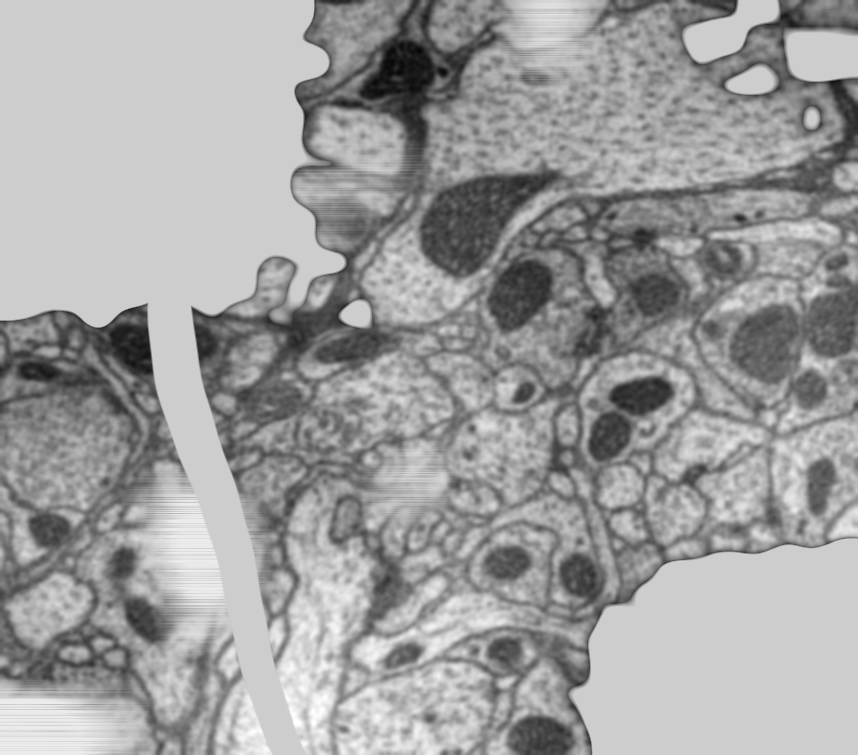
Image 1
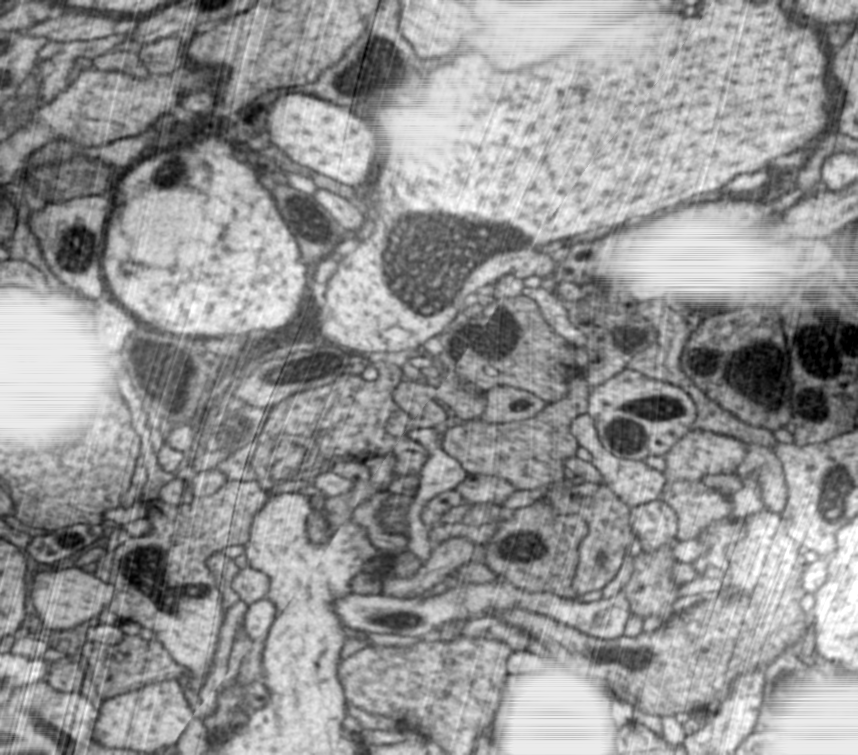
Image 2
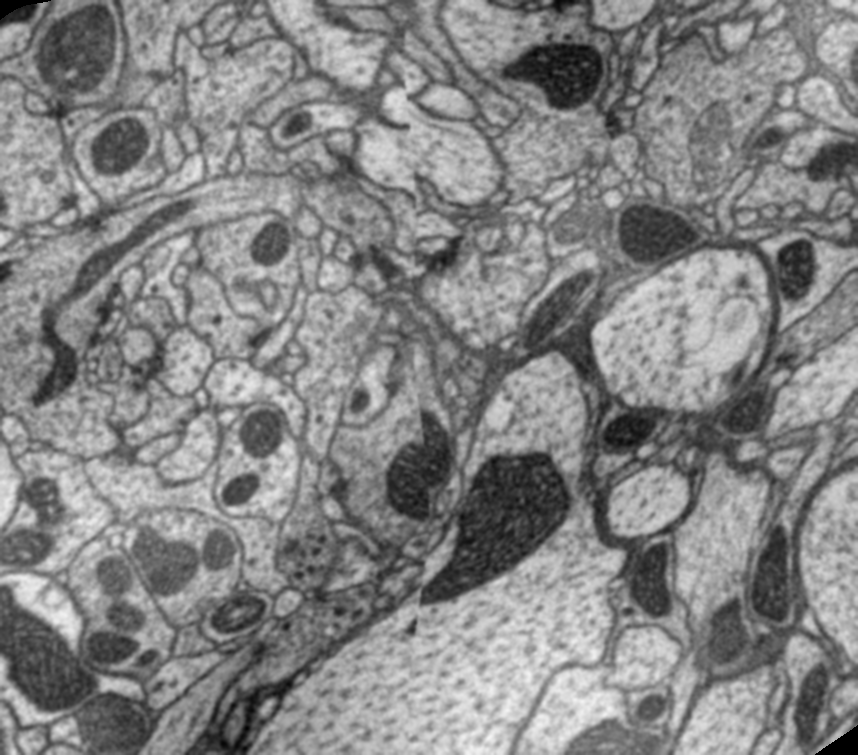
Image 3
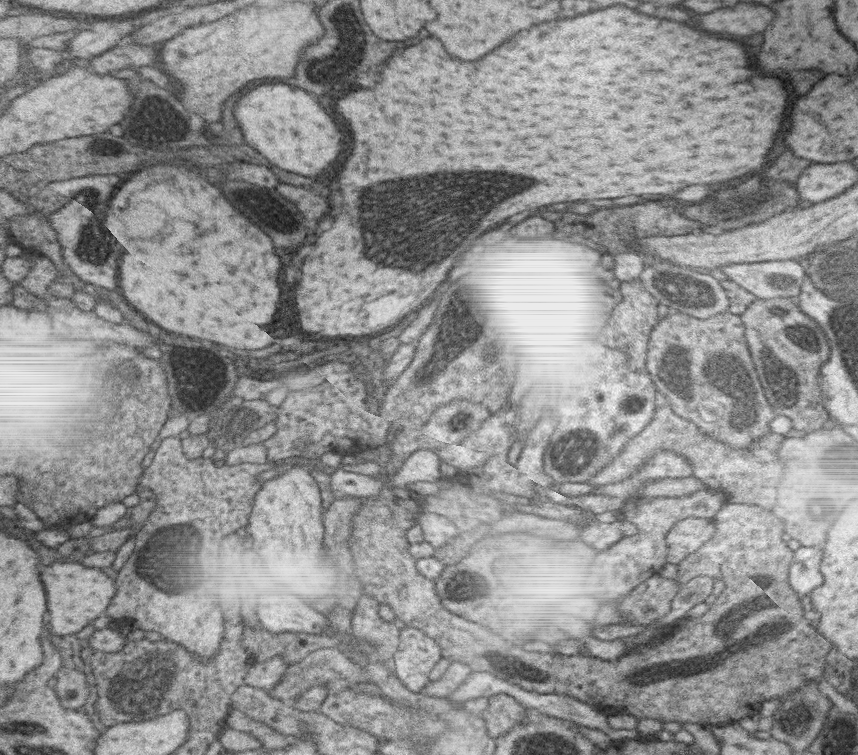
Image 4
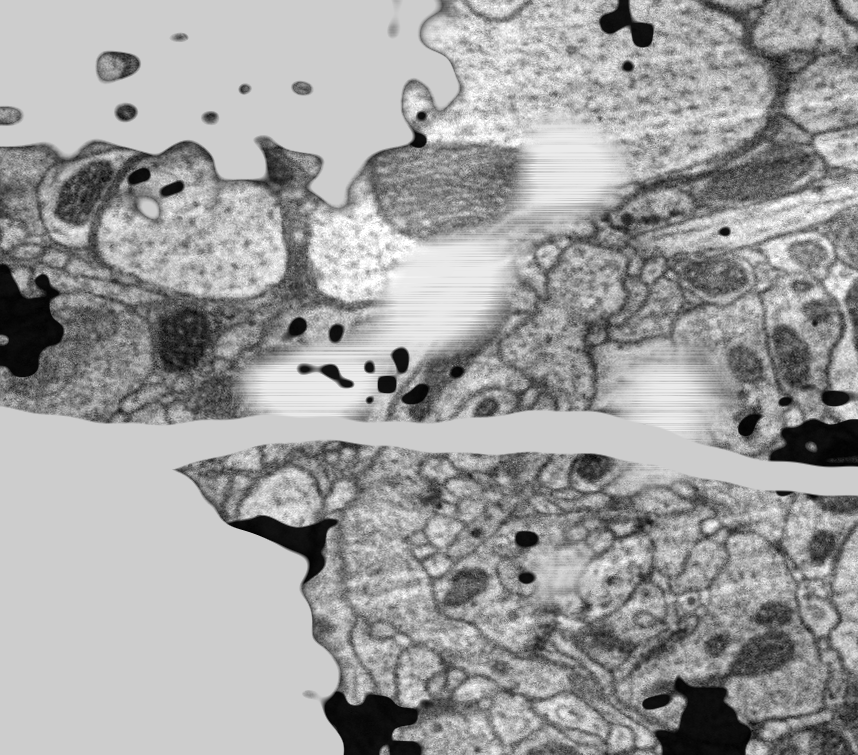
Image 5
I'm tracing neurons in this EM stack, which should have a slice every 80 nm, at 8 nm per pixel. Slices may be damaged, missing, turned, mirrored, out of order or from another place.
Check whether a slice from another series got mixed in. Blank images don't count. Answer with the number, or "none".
none

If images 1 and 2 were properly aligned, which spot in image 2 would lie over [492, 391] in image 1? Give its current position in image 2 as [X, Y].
[489, 400]

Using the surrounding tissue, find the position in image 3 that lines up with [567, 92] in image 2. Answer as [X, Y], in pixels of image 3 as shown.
[484, 697]

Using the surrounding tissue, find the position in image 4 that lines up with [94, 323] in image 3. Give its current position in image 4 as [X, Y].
[675, 634]

